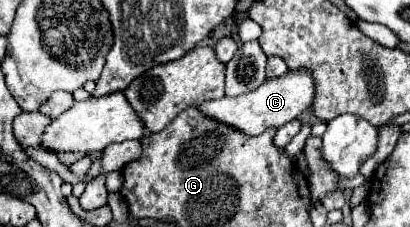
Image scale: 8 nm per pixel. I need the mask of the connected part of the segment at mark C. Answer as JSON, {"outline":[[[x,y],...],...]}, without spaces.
{"outline":[[[287,72],[281,78],[263,82],[257,90],[253,90],[249,94],[241,94],[237,98],[223,96],[219,100],[203,102],[197,108],[203,116],[217,120],[217,122],[223,122],[231,128],[237,128],[237,130],[245,132],[245,136],[259,136],[269,126],[281,128],[283,124],[295,120],[301,112],[309,110],[313,94],[315,94],[315,86],[313,86],[313,76],[309,76],[309,72]]]}

